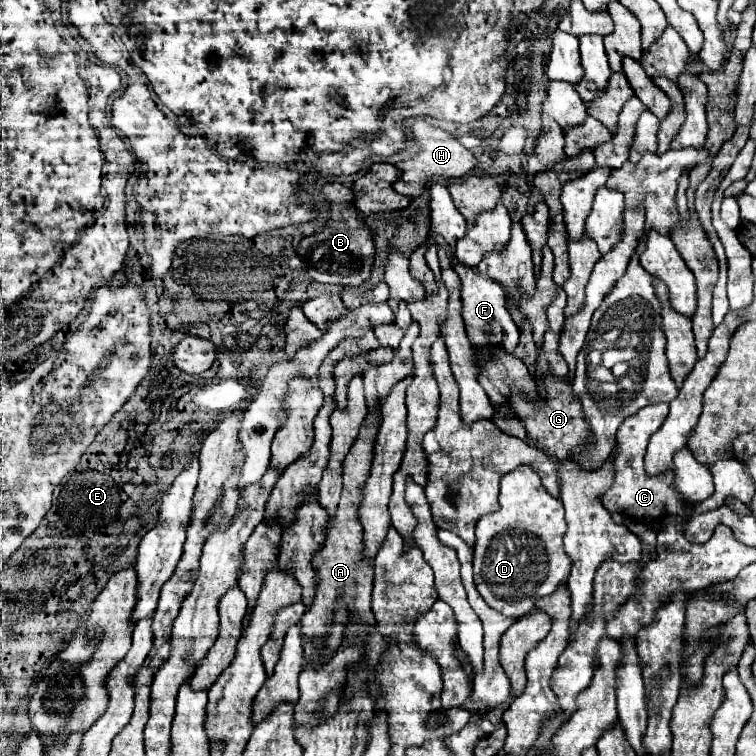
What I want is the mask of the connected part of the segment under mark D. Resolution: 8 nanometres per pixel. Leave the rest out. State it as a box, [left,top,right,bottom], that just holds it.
[473,465,571,617]

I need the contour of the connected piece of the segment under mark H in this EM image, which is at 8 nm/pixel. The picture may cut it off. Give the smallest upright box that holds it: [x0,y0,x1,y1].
[393,119,477,197]

